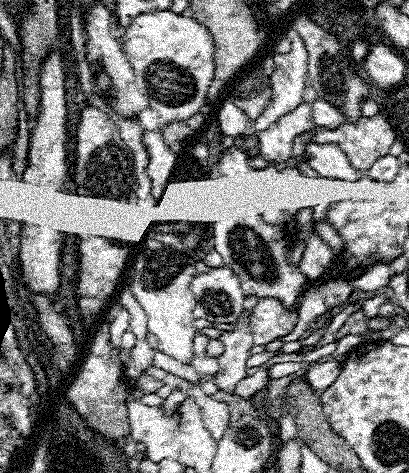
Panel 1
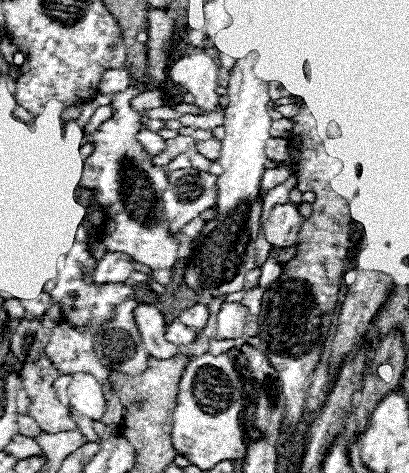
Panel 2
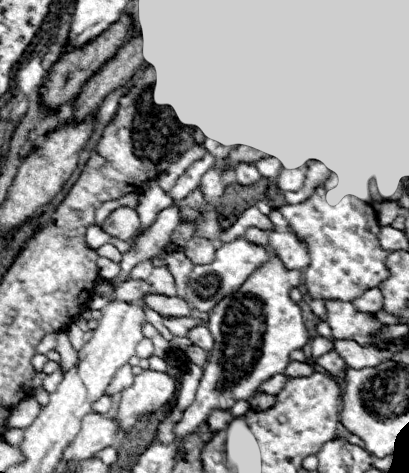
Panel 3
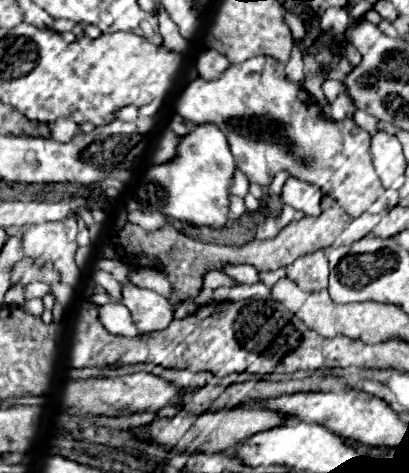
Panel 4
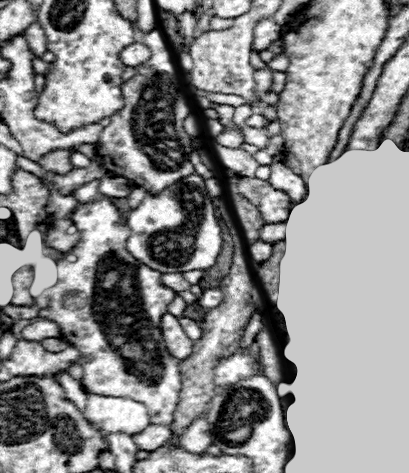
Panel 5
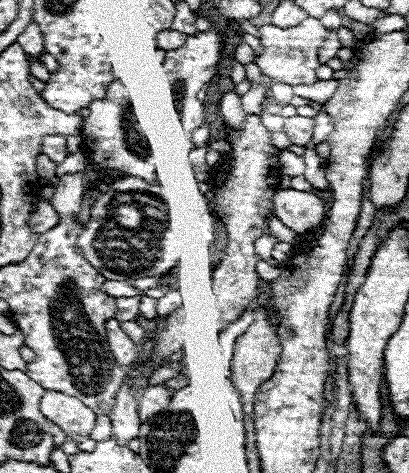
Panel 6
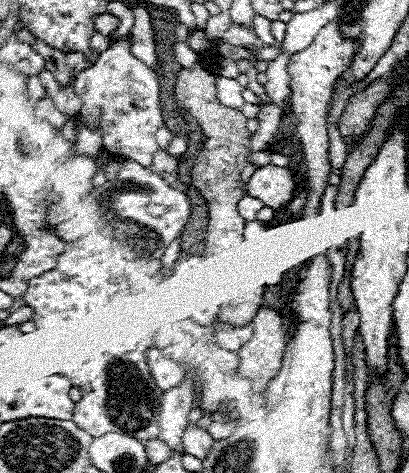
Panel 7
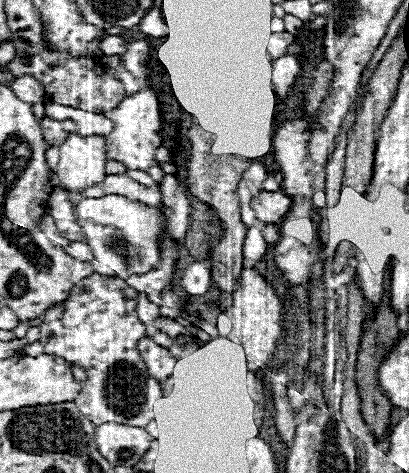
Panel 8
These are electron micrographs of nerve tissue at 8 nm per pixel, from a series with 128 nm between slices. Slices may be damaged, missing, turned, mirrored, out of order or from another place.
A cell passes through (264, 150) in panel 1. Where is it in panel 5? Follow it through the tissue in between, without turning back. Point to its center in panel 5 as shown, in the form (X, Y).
(181, 230)

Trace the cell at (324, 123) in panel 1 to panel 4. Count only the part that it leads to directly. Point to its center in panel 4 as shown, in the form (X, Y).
(295, 71)

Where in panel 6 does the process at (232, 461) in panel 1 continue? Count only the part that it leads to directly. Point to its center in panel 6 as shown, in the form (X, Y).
(317, 1)

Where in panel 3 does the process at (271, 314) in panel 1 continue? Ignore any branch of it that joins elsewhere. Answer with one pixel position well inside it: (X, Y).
(178, 326)

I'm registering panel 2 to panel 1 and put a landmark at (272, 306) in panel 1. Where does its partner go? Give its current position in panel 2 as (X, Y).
(142, 173)

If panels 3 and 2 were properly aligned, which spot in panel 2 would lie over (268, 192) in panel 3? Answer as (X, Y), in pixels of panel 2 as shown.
(164, 302)

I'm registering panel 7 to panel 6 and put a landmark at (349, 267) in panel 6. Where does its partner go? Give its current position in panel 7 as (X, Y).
(343, 256)

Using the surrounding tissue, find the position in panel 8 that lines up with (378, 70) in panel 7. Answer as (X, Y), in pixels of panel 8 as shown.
(375, 75)

